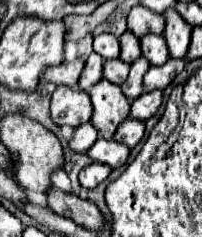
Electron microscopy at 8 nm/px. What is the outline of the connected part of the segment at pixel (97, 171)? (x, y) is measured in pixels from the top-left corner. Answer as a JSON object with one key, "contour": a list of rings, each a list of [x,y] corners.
{"contour":[[[93,161],[91,165],[87,165],[87,167],[79,173],[79,183],[81,183],[83,187],[87,187],[87,189],[93,189],[93,187],[97,187],[103,179],[107,179],[111,171],[113,171],[113,169],[111,169],[109,165],[99,165],[99,161]]]}

